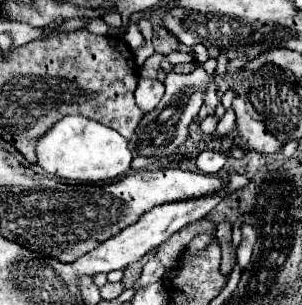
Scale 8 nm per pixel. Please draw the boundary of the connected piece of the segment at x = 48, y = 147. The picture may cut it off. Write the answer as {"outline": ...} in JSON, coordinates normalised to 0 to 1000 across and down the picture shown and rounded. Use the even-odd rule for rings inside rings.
{"outline":[[[212,384],[126,456],[119,534],[166,574],[245,593],[371,593],[430,561],[424,462],[377,423],[291,384]]]}

